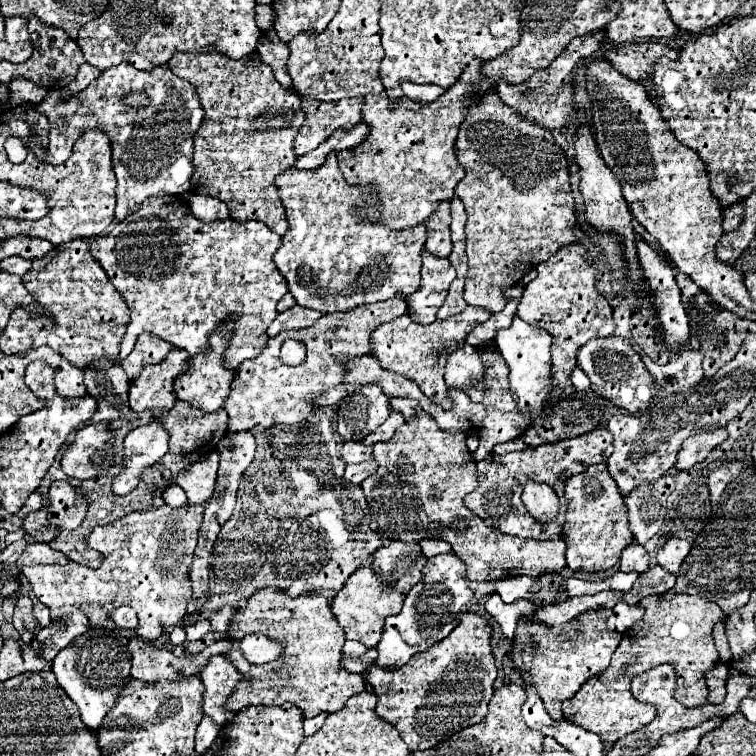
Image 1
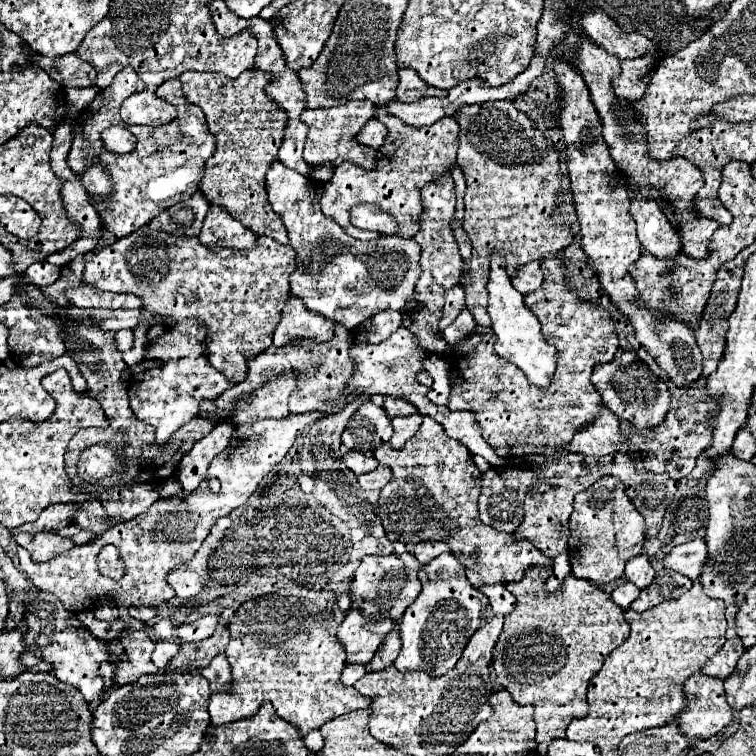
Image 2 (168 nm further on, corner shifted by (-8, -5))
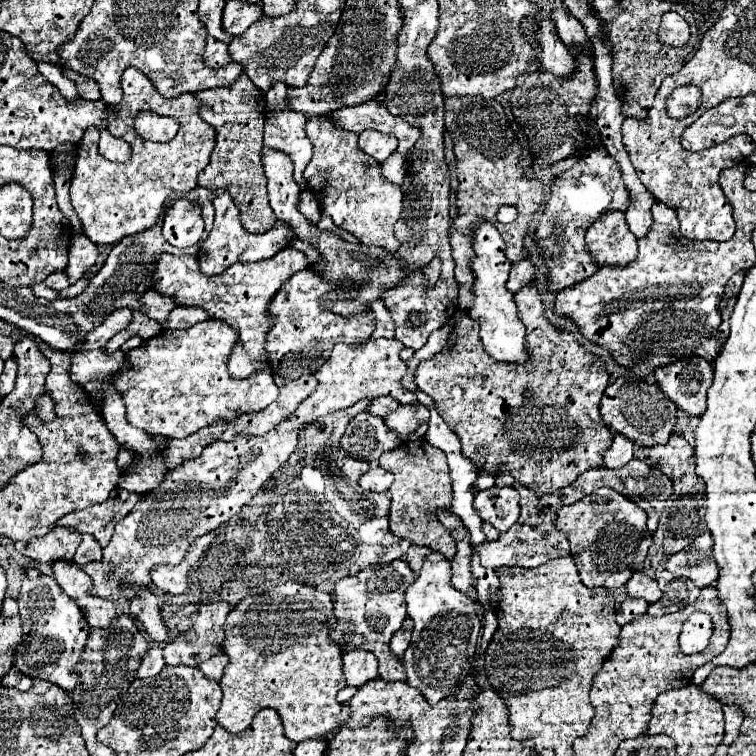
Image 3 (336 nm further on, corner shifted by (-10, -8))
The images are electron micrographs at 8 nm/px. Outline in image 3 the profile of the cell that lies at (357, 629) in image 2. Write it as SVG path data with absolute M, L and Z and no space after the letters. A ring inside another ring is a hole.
M348 649L344 651L344 677L352 687L360 687L370 679L378 677L378 661L374 653L366 649Z

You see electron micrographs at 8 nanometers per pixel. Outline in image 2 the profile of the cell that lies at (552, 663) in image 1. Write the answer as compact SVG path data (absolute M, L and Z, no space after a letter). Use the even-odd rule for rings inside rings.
M532 568L526 570L522 580L510 582L506 586L516 596L516 608L506 614L504 630L492 650L492 666L500 686L512 694L514 702L534 706L538 746L548 746L552 740L564 738L568 724L588 714L586 688L590 678L602 668L604 658L614 652L630 634L624 612L598 586L570 574L568 578L564 578L564 584L554 594L550 594L544 586L550 576L552 568Z

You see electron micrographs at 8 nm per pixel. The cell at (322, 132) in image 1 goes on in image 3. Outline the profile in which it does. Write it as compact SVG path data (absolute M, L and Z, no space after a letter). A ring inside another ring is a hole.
M320 115L306 121L306 135L314 145L314 157L304 169L304 177L320 207L340 229L354 233L364 245L382 245L396 251L400 241L394 237L394 223L400 217L404 195L398 185L382 177L380 163L358 149L358 133L340 129L334 119Z

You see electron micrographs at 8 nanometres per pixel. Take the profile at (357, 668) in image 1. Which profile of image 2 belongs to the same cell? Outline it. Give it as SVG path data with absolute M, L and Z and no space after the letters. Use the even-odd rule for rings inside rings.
M396 626L396 628L390 630L388 638L384 638L384 642L376 650L376 654L374 654L372 662L368 664L368 668L370 670L382 670L382 668L390 666L396 660L398 652L400 652L400 646L402 646L402 642L400 642L400 630Z

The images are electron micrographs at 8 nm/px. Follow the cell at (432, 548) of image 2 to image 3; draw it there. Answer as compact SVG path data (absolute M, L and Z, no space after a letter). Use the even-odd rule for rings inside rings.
M410 545L410 547L408 547L406 559L408 559L408 565L412 567L414 573L420 571L420 567L422 567L422 563L424 563L424 557L426 557L428 553L432 553L428 547L418 547L418 545Z

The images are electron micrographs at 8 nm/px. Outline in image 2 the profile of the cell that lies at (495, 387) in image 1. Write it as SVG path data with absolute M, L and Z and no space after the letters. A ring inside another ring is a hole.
M560 258L542 260L542 276L544 276L542 286L524 296L524 304L528 306L528 310L532 310L532 314L536 314L546 342L558 350L558 368L554 372L552 382L548 384L548 388L528 384L528 380L520 368L506 362L504 358L496 356L494 354L494 340L490 340L492 338L490 330L484 326L476 326L476 330L484 330L476 348L472 348L468 352L456 352L450 356L448 378L450 378L452 388L450 388L450 396L448 396L446 406L450 410L474 412L476 422L482 428L484 440L502 458L524 458L524 456L536 454L538 448L542 448L542 446L556 448L556 450L568 448L574 434L578 430L582 430L584 426L588 426L590 422L594 422L596 416L600 414L600 408L602 408L602 398L596 392L596 388L592 386L590 376L592 376L592 370L596 364L610 362L618 350L618 338L614 334L614 324L612 324L610 314L606 310L602 310L590 302L580 302L568 290L562 272L564 272L564 268L560 264Z

